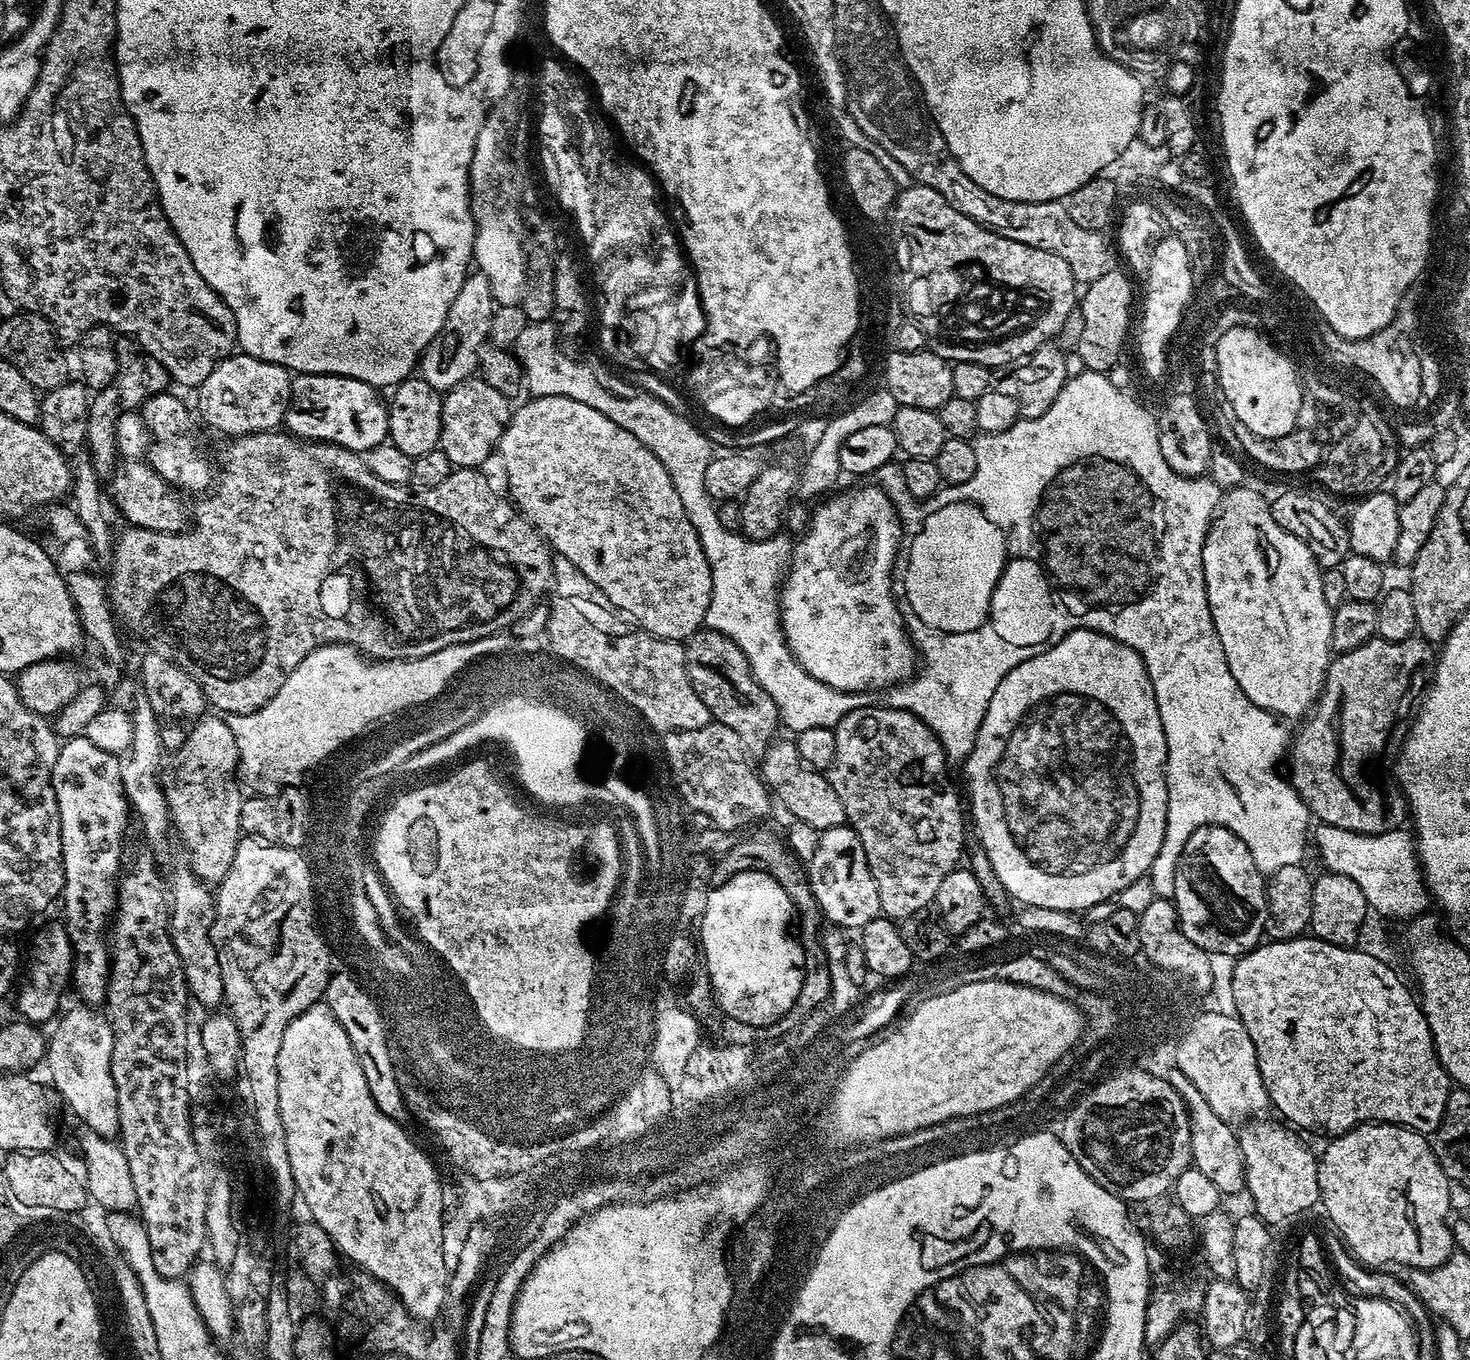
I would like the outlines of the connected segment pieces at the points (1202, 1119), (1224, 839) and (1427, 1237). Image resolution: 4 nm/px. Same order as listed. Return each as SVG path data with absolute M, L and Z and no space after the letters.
M1172 1072L1166 1079L1170 1082L1170 1086L1174 1086L1176 1093L1184 1099L1184 1107L1188 1110L1190 1150L1192 1151L1191 1167L1202 1170L1202 1174L1206 1174L1206 1178L1210 1178L1210 1182L1218 1186L1221 1197L1228 1198L1228 1196L1238 1195L1239 1192L1243 1193L1246 1174L1237 1129L1229 1121L1218 1118L1214 1110L1210 1110L1210 1102L1202 1098L1198 1086L1194 1086L1194 1082L1186 1078L1186 1074Z
M1208 824L1204 828L1199 828L1193 836L1188 839L1184 847L1184 853L1190 854L1192 850L1202 850L1202 852L1212 852L1210 858L1214 860L1216 870L1222 874L1224 880L1228 880L1228 884L1232 888L1238 888L1238 894L1256 910L1252 912L1252 920L1250 924L1246 924L1246 930L1240 936L1222 936L1222 940L1216 940L1216 936L1204 936L1200 938L1200 928L1190 926L1190 904L1194 904L1194 894L1182 894L1182 878L1174 878L1174 886L1172 887L1172 900L1176 905L1176 917L1180 923L1182 934L1186 934L1186 938L1190 938L1190 942L1194 942L1194 946L1198 946L1206 953L1214 953L1218 955L1230 955L1239 958L1246 952L1251 952L1253 948L1261 943L1262 937L1265 935L1264 923L1268 917L1268 890L1266 887L1265 873L1258 870L1258 866L1254 866L1254 858L1250 858L1250 854L1246 850L1246 842L1242 842L1242 838L1234 835L1229 828L1219 828L1213 824Z
M1369 1122L1358 1124L1349 1132L1341 1132L1339 1136L1331 1137L1327 1141L1324 1153L1321 1151L1318 1156L1318 1190L1320 1191L1319 1207L1324 1208L1326 1215L1332 1219L1335 1231L1341 1240L1344 1241L1349 1252L1362 1264L1369 1266L1399 1266L1402 1268L1433 1268L1454 1251L1452 1243L1452 1230L1450 1227L1450 1194L1448 1193L1449 1179L1442 1170L1438 1158L1432 1152L1432 1145L1429 1137L1423 1132L1415 1132L1413 1128L1404 1128L1400 1124L1386 1124L1383 1122Z

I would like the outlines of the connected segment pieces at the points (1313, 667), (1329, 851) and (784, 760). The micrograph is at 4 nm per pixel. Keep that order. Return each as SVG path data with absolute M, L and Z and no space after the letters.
M1248 487L1230 488L1221 495L1220 507L1216 509L1216 514L1212 517L1212 524L1206 534L1206 542L1202 546L1202 570L1206 582L1206 594L1210 602L1210 614L1214 618L1214 630L1218 630L1218 642L1222 642L1222 650L1226 654L1230 674L1234 674L1234 682L1238 682L1238 686L1242 686L1242 694L1246 694L1246 698L1250 698L1250 702L1254 702L1254 706L1271 712L1277 718L1283 718L1285 721L1296 719L1299 721L1311 713L1317 698L1320 697L1321 690L1324 689L1324 679L1328 673L1330 657L1333 655L1330 626L1334 610L1322 594L1322 578L1320 577L1322 569L1316 563L1314 554L1310 554L1306 542L1302 542L1294 534L1290 534L1290 530L1282 530L1282 526L1278 526L1278 522L1274 522L1269 497L1267 495L1264 497L1262 493L1255 492L1254 489Z
M1317 823L1311 829L1310 840L1327 871L1342 874L1362 890L1369 906L1380 912L1397 915L1419 913L1425 915L1430 908L1430 897L1424 886L1424 874L1416 857L1416 842L1411 831L1397 830L1382 834L1354 834L1338 826Z
M791 739L779 740L769 743L763 749L764 761L758 764L759 775L768 785L771 795L780 799L781 806L789 812L787 815L791 819L806 822L806 826L814 826L819 833L830 826L845 823L842 802L838 799L838 794L834 794L834 786L830 786L827 775L809 770L801 762Z

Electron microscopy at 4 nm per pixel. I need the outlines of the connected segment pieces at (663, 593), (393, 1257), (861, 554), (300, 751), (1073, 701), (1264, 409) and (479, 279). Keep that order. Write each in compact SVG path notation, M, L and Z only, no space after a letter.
M538 396L528 398L521 408L517 407L513 411L512 420L506 426L500 439L498 456L504 459L504 476L508 479L506 492L512 503L523 512L526 519L532 521L534 528L540 529L541 536L544 537L556 556L564 556L570 562L574 562L574 566L578 566L578 570L582 570L582 574L586 574L586 578L590 578L590 582L594 582L594 586L598 586L598 590L606 594L611 607L625 617L631 618L643 631L663 640L684 642L688 637L700 631L706 618L706 610L710 606L710 590L712 589L712 571L706 562L702 542L690 518L686 518L682 498L678 498L678 490L666 466L662 466L660 459L645 444L638 442L638 438L634 438L630 430L622 430L618 422L610 422L606 414L598 414L598 410L586 406L586 402L574 402L574 398L562 398L561 396Z
M319 1002L298 1014L286 1026L282 1037L281 1050L278 1053L278 1093L279 1109L282 1116L282 1127L286 1134L286 1149L290 1158L290 1167L293 1171L294 1182L299 1199L308 1207L311 1219L336 1245L337 1253L348 1260L353 1260L357 1269L364 1269L378 1279L399 1297L409 1315L419 1322L430 1320L441 1315L444 1311L449 1273L446 1268L446 1258L443 1257L443 1240L446 1225L444 1218L444 1184L440 1181L440 1172L432 1165L432 1160L408 1137L408 1132L401 1121L390 1118L378 1110L378 1102L374 1102L374 1094L370 1094L370 1086L366 1082L366 1074L362 1074L362 1062L358 1062L358 1054L354 1054L354 1046L350 1046L350 1038L346 1030L334 1018L328 1005Z
M878 486L852 488L834 495L817 506L807 525L816 544L795 541L780 585L780 625L792 657L818 682L839 692L865 694L875 688L899 685L918 668L918 653L904 626L902 608L894 595L894 580L892 584L896 551L902 548L902 521L892 499Z
M483 636L480 640L471 640L470 642L462 642L461 644L451 644L442 650L438 650L434 654L428 654L426 657L414 658L413 660L390 660L379 658L365 658L356 648L343 642L337 644L321 643L310 654L306 654L306 658L302 658L302 662L298 662L298 666L294 666L294 670L286 678L286 682L282 682L282 686L278 690L278 694L274 694L274 698L270 698L270 702L266 702L266 706L262 706L258 710L254 710L250 714L238 714L237 716L229 715L227 717L230 731L234 734L234 739L238 744L238 754L240 755L238 776L245 785L249 784L251 791L258 796L267 796L269 798L276 797L283 788L296 786L305 779L305 775L300 772L300 768L304 768L304 764L312 764L312 760L316 760L319 756L324 756L336 745L337 741L344 740L345 737L352 736L356 732L356 728L360 728L360 724L364 724L364 720L372 720L372 716L384 716L384 712L406 712L409 710L419 709L421 706L428 706L431 700L436 700L448 688L448 683L458 677L465 671L469 657L476 656L476 653L489 652L489 649L498 647L498 638L496 636Z
M1076 628L1067 632L1053 648L1047 648L1042 654L1014 666L1014 670L1010 670L1010 674L998 682L998 690L994 690L994 698L990 698L982 726L976 732L974 746L962 764L968 775L968 796L972 799L970 820L976 823L976 832L980 835L978 843L990 858L990 865L1009 897L1013 901L1021 900L1028 904L1029 909L1049 908L1052 911L1080 914L1096 903L1118 897L1119 892L1126 891L1135 880L1143 881L1166 834L1168 787L1164 781L1164 763L1167 761L1166 734L1162 730L1154 686L1150 686L1142 658L1130 646L1119 644L1101 632Z
M1255 327L1227 330L1217 344L1216 374L1219 391L1234 410L1238 422L1262 438L1277 440L1290 430L1298 418L1302 385L1292 362L1263 331Z
M479 272L465 277L461 290L455 295L447 311L442 330L428 344L418 365L420 376L439 392L445 392L469 379L479 365L479 346L487 341L490 318L496 307L489 280Z

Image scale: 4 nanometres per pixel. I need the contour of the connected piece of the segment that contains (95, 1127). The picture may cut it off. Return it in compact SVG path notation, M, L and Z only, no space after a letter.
M79 1006L72 1008L64 1017L61 1015L55 1021L56 1029L46 1040L46 1065L48 1064L47 1079L55 1088L61 1101L77 1116L89 1132L96 1132L99 1136L115 1137L120 1131L118 1122L118 1090L114 1086L112 1073L112 1051L114 1050L114 1034L112 1025L108 1023L107 1015L100 1016L95 1007Z

